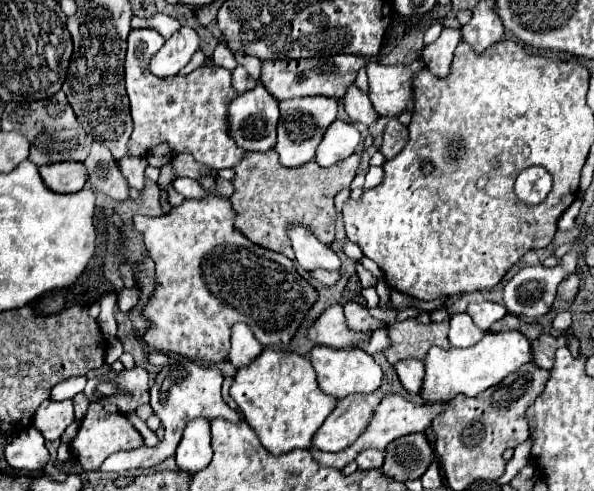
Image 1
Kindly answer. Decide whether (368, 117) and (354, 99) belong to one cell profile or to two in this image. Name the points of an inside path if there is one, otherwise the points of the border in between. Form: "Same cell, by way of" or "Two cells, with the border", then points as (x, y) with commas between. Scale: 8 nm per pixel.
Same cell, by way of (363, 108)

